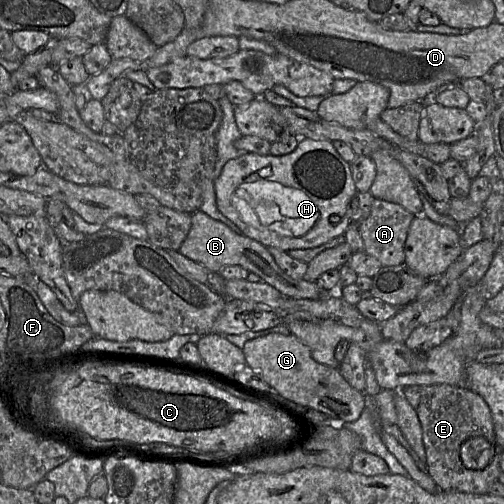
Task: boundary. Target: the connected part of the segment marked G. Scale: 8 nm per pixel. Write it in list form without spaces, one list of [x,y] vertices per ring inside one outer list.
[[[270,333],[247,341],[242,348],[246,365],[262,379],[283,399],[301,409],[314,409],[329,417],[344,423],[354,422],[359,419],[367,406],[364,392],[353,388],[340,373],[339,369],[316,362],[309,348],[294,335]]]

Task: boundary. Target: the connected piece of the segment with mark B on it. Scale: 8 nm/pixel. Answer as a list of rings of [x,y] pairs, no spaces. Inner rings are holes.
[[[200,210],[192,213],[190,231],[178,252],[203,265],[208,270],[217,273],[226,266],[242,266],[250,273],[258,275],[263,282],[273,286],[282,295],[288,297],[318,299],[326,295],[315,282],[305,280],[304,278],[295,280],[287,276],[263,244],[241,233],[236,233],[224,223],[211,218]]]

